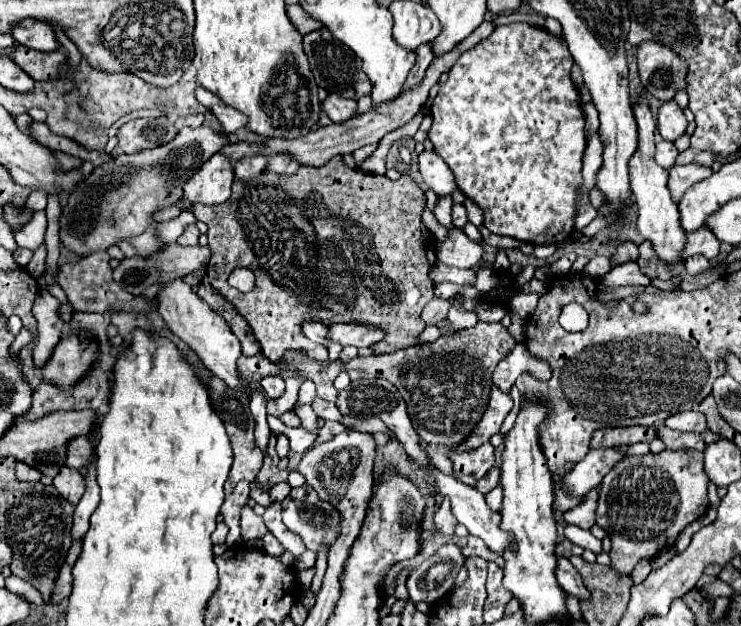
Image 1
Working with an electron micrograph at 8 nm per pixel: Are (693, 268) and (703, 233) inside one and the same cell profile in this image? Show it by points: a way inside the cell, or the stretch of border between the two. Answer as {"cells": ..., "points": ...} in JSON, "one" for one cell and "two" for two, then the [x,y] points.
{"cells":"two","points":[[683,259],[690,259],[695,255],[704,255],[713,264]]}

